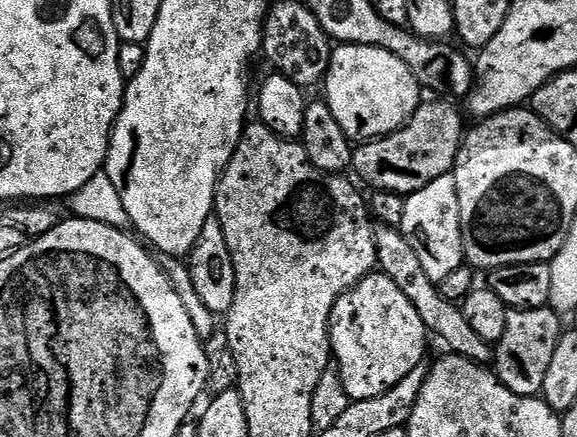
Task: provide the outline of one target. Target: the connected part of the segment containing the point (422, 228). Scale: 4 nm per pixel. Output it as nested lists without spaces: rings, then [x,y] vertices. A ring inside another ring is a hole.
[[[451,174],[435,178],[435,182],[427,182],[423,190],[415,190],[410,196],[405,197],[400,230],[407,242],[411,242],[411,250],[415,250],[423,270],[427,270],[427,278],[440,282],[447,278],[447,274],[459,270],[459,266],[466,263],[459,214],[459,190]]]

